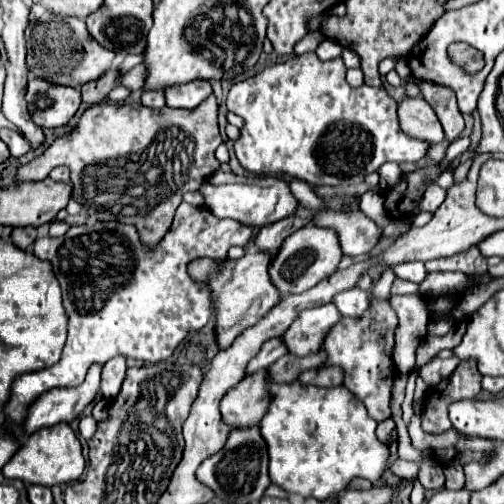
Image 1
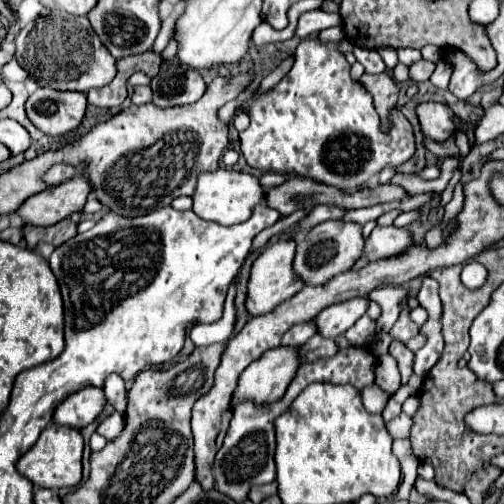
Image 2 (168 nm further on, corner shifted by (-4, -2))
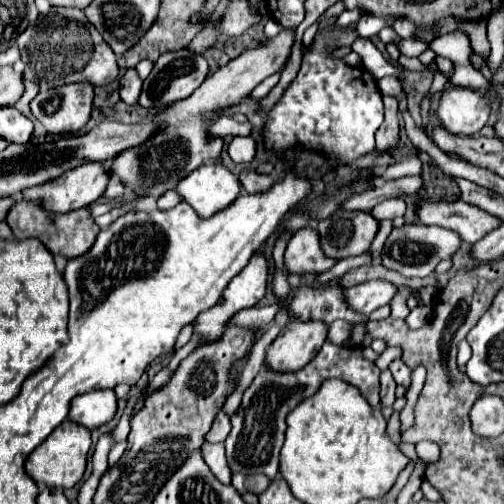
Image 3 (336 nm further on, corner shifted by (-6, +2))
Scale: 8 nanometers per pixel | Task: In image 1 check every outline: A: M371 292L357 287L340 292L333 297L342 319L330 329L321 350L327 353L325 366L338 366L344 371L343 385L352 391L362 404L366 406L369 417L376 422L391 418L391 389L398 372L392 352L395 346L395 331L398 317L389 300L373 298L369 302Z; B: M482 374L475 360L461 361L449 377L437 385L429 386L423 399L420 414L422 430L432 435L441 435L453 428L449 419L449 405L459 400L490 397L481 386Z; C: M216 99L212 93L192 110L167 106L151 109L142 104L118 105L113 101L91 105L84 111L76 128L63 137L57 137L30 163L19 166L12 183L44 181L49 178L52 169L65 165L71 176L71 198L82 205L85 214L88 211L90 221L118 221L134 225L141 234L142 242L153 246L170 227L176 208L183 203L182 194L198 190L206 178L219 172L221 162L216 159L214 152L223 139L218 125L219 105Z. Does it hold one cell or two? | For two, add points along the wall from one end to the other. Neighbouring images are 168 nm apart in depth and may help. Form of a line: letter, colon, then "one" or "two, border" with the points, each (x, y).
A: two, border (369, 302), (363, 312), (356, 317), (342, 316)
B: one
C: one

